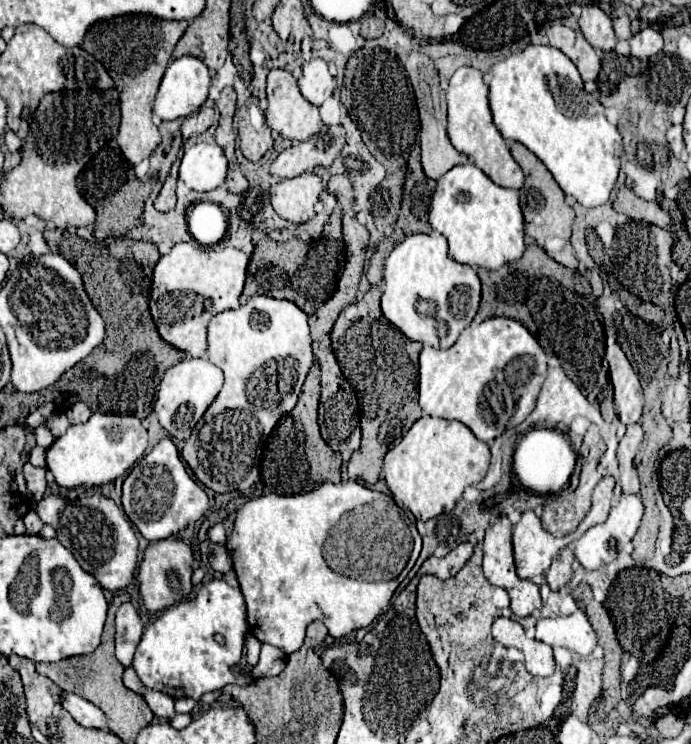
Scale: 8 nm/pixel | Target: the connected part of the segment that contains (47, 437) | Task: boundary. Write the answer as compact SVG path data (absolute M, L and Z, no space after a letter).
M38 426L34 434L36 434L36 442L40 448L48 448L54 442L54 436L50 434L50 430L46 426Z

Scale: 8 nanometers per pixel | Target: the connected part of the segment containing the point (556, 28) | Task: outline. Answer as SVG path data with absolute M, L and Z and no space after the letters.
M556 22L548 30L548 38L550 38L550 46L562 50L576 64L584 82L596 80L600 72L600 56L594 52L594 48L586 42L582 34L574 32L562 22Z

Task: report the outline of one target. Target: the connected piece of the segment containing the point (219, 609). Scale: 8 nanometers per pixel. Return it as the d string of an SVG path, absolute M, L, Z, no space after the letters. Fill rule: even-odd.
M214 578L198 588L194 600L166 608L142 634L134 654L134 670L142 684L168 694L172 698L200 700L206 692L214 692L230 684L230 670L242 658L248 634L246 602L240 588L230 586L224 578ZM216 634L224 636L224 644L216 642Z

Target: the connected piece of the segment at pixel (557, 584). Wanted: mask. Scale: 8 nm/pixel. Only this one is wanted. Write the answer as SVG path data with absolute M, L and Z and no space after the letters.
M564 548L558 558L552 562L552 566L546 572L546 582L552 592L558 592L562 586L566 586L572 578L572 560L574 552L572 548Z

